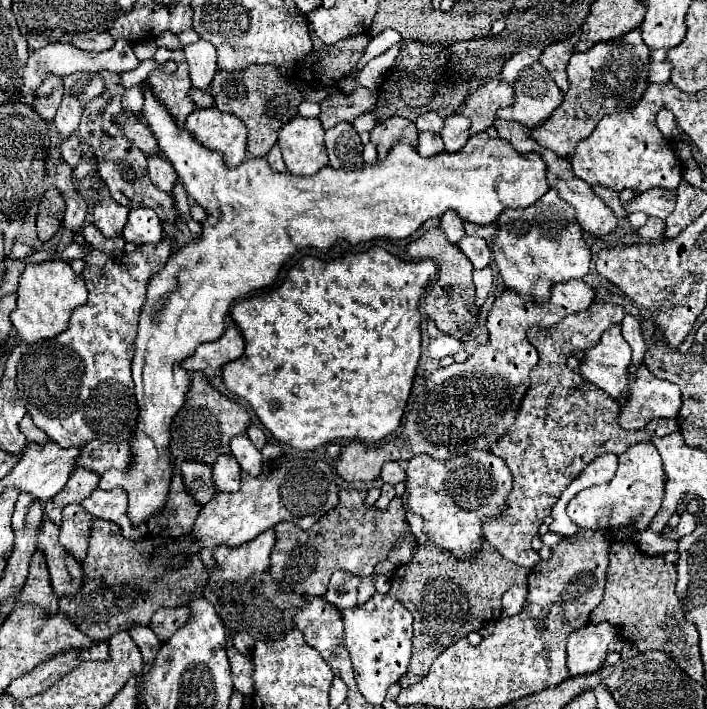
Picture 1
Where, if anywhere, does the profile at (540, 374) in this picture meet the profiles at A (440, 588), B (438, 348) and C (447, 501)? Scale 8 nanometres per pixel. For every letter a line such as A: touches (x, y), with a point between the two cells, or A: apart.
A: touches (506, 557)
B: apart
C: touches (507, 467)

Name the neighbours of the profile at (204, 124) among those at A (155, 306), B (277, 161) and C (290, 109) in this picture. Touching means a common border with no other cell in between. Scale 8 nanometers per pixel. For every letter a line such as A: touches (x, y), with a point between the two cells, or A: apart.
A: touches (214, 151)
B: apart
C: touches (241, 121)

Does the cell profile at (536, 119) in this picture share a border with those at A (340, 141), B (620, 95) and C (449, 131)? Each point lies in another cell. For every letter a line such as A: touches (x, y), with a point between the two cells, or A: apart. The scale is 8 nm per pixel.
A: apart
B: touches (550, 115)
C: apart

